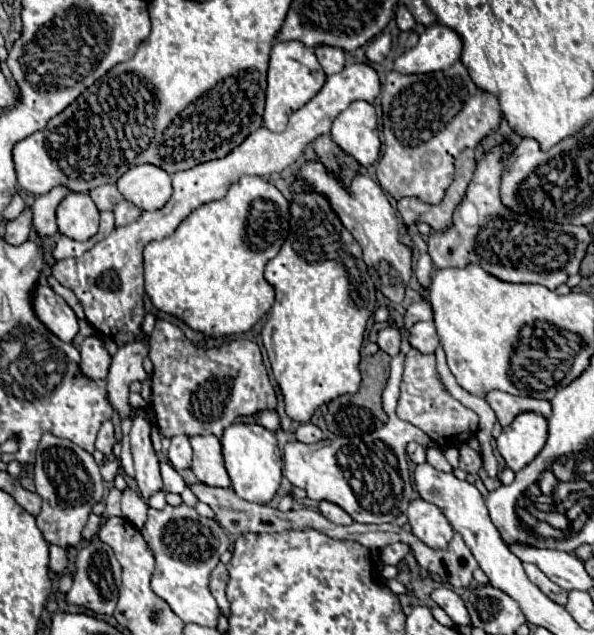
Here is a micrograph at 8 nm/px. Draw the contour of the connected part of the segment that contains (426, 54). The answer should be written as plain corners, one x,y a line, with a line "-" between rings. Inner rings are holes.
431,25
421,35
413,49
395,59
399,73
431,73
449,69
461,57
461,37
443,25

